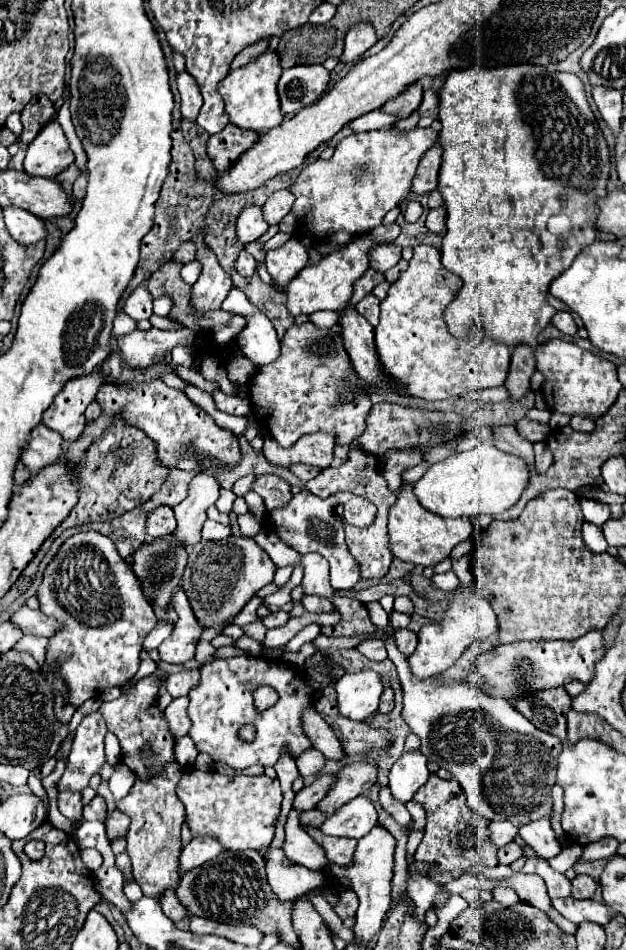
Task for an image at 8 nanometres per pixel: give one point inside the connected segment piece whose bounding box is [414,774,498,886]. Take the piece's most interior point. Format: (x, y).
(452, 830)

